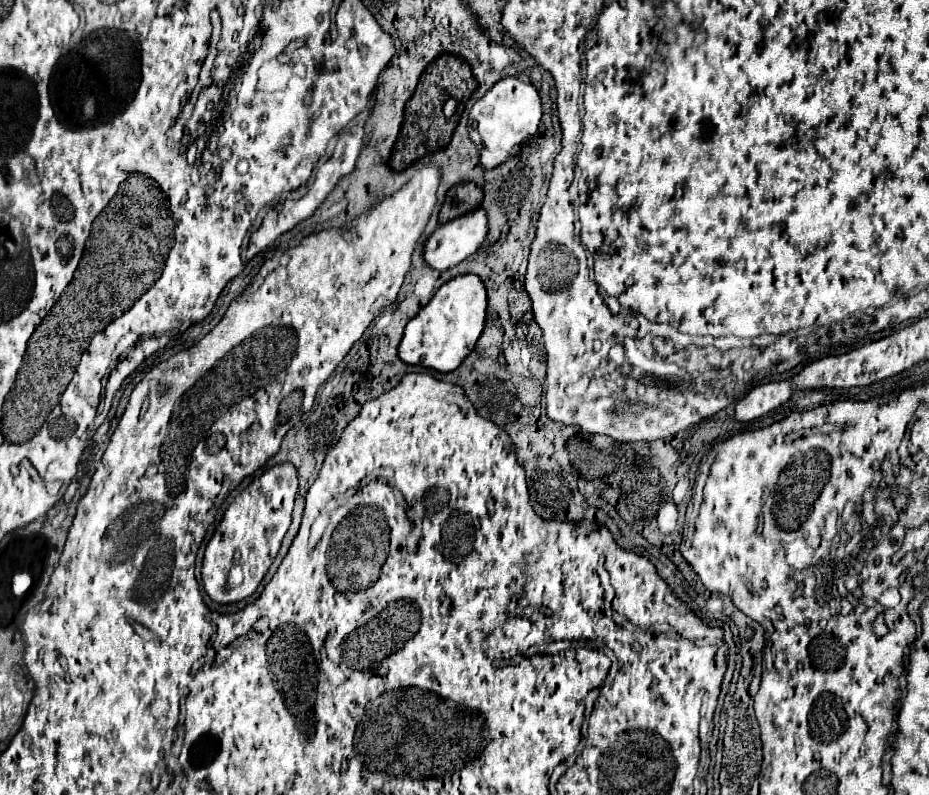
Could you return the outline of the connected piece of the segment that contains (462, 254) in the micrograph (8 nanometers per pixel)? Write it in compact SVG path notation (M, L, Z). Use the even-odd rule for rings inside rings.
M482 208L440 224L424 242L422 258L434 270L448 270L474 254L488 234L488 220Z

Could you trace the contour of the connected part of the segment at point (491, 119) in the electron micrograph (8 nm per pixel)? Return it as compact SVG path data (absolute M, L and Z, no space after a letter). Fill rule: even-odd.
M504 78L496 82L484 98L480 98L470 110L468 134L480 152L482 168L496 168L512 156L512 148L526 144L538 130L542 118L542 104L536 88L530 82L518 78ZM476 122L476 130L474 130Z

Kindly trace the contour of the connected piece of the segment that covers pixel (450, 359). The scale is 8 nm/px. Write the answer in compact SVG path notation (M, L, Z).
M474 274L456 276L446 282L434 298L406 324L398 356L406 364L420 364L438 372L450 372L474 350L486 322L488 296L482 280Z

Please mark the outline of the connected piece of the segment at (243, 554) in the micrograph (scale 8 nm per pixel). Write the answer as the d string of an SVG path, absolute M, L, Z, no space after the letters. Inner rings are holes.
M292 464L268 468L260 478L254 478L246 490L228 506L214 536L206 544L202 582L206 594L218 604L240 602L252 596L276 558L282 538L290 526L290 516L298 490L298 474ZM240 566L244 578L240 584L230 584L230 570Z

